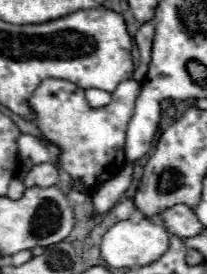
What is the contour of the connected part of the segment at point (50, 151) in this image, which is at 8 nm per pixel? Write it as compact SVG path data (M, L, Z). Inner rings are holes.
M22 134L18 138L18 156L24 166L32 168L42 162L56 162L56 158L60 156L60 148L56 148L56 144L52 142L44 142L38 136Z

